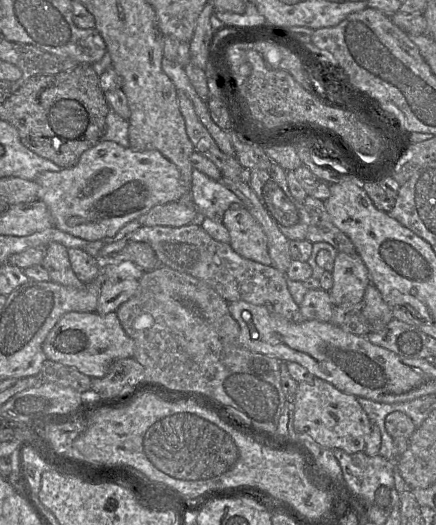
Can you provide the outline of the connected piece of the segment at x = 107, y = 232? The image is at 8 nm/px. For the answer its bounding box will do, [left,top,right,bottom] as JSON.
[35,141,186,241]

